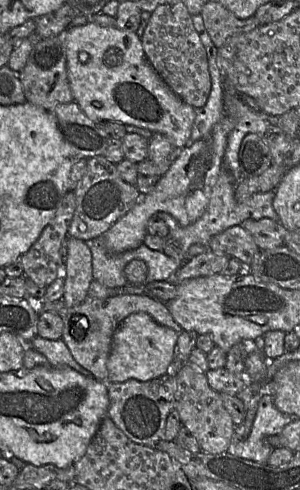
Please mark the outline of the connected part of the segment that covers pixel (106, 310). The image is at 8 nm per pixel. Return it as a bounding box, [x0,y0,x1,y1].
[61,294,183,383]

